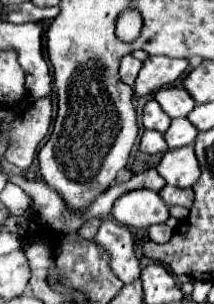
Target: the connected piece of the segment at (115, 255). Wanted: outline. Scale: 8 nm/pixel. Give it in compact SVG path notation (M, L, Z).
M110 219L102 221L94 241L108 253L110 269L122 283L132 283L140 277L140 263L134 257L134 237L132 233Z

